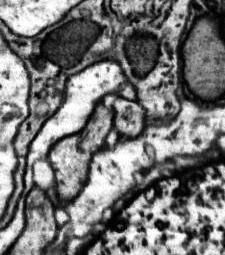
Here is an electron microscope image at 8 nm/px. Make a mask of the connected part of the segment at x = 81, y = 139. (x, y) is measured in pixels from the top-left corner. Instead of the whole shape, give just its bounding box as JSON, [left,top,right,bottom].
[48,102,114,200]

